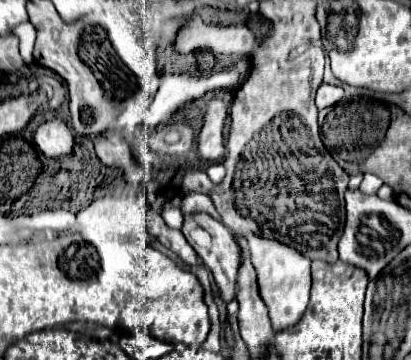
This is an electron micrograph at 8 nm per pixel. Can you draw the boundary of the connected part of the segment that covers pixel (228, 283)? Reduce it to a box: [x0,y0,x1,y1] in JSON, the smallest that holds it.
[183,214,241,302]

